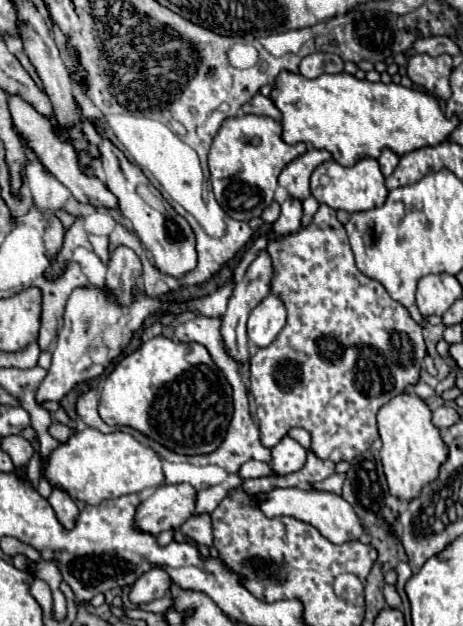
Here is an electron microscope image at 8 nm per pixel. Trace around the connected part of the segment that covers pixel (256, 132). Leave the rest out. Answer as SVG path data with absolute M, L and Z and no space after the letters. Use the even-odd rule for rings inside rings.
M244 114L226 118L212 140L208 156L212 192L218 204L234 220L250 222L252 218L258 218L274 202L280 172L306 150L308 146L304 142L286 144L282 140L282 124L268 116Z

